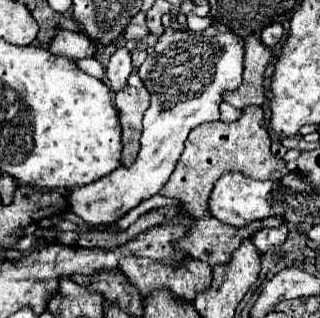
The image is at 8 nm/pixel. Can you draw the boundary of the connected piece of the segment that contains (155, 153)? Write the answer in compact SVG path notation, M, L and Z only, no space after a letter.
M215 27L201 33L167 29L139 67L139 75L151 93L151 105L143 115L141 151L135 163L131 167L117 167L69 195L69 209L89 225L113 223L143 199L159 193L183 153L189 131L205 121L219 119L221 95L239 87L243 75L243 41L239 35Z

